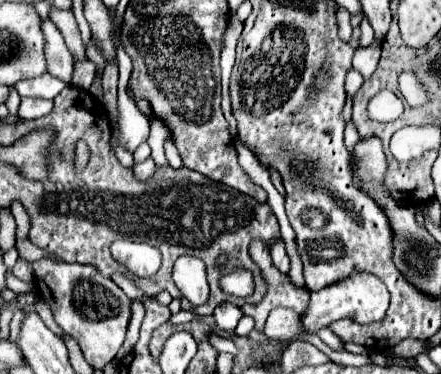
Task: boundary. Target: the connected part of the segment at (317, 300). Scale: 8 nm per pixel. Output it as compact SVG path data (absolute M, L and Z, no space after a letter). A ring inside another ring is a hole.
M351 272L347 280L341 280L339 284L331 284L319 292L313 292L307 314L301 320L305 330L309 334L315 334L319 328L329 326L339 318L351 318L359 324L371 324L371 322L383 320L387 308L389 308L389 292L385 284L369 272Z

